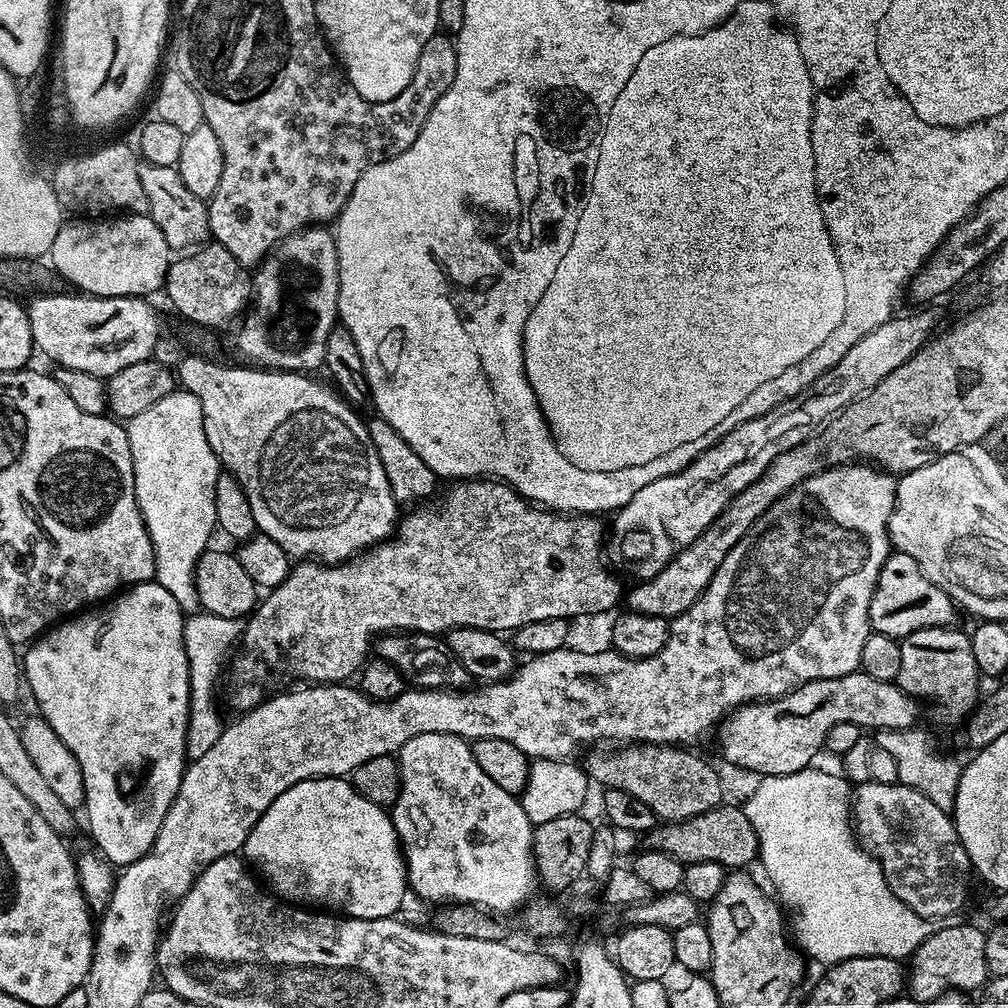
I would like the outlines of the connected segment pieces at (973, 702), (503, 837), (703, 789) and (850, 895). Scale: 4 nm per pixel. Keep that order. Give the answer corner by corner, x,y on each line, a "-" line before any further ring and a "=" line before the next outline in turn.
956,626
923,628
903,637
900,640
900,649
902,670
898,670
895,683
917,702
929,700
942,719
959,725
976,707
982,696
982,677
974,662
971,635
967,631
959,632
=
418,734
418,738
410,738
399,750
398,763
400,793
390,815
408,869
409,889
424,900
433,900
436,906
455,902
483,906
492,914
518,911
538,888
536,859
532,857
534,825
526,818
519,799
502,790
478,766
472,744
454,734
=
629,744
617,748
620,748
617,752
592,752
582,760
584,772
593,785
600,784
601,789
613,788
634,794
638,802
646,802
646,806
654,810
656,819
660,822
689,820
698,814
706,814
706,810
720,807
722,793
717,769
708,765
702,757
695,756
692,753
695,751
670,744
=
809,766
794,774
763,777
754,794
751,794
749,800
742,805
746,818
750,818
750,826
754,826
754,834
758,834
758,842
760,843
758,864
764,867
764,872
768,875
769,882
776,887
776,892
774,891
775,899
787,911
788,908
792,911
790,928
791,931
792,928
796,931
797,941
795,940
795,943
805,953
808,951
818,963
824,964
823,966
840,964
844,960
858,958
859,956
881,956
882,958
903,961
905,958
911,957
912,952
918,950
918,946
922,946
922,942
926,942
926,938
930,938
935,934
938,927
937,921
927,920
918,914
914,914
914,910
910,910
910,906
906,906
906,902
902,902
902,898
898,898
892,893
890,886
886,882
886,878
882,874
882,866
880,863
865,848
861,848
860,841
856,839
856,834
852,826
853,795
853,789
850,787
849,781
844,779
843,775
836,773
835,776
832,772
819,772
816,766

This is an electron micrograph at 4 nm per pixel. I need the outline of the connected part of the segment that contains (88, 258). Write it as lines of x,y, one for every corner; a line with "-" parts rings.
116,214
111,218
72,218
69,220
72,220
69,224
61,223
55,229
50,259
52,259
53,266
56,267
57,274
65,276
76,287
73,289
89,296
139,296
141,298
151,297
151,292
159,293
163,289
164,279
168,273
168,265
170,263
170,249
166,238
162,238
162,230
147,214

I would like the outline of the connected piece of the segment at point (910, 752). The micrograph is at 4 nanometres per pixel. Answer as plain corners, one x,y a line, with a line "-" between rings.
913,726
902,730
882,731
877,729
873,735
873,745
882,750
889,751
894,757
898,769
898,782
925,794
926,798
940,810
951,813
957,798
958,782
963,772
961,761
935,751
936,744
931,736
920,727

